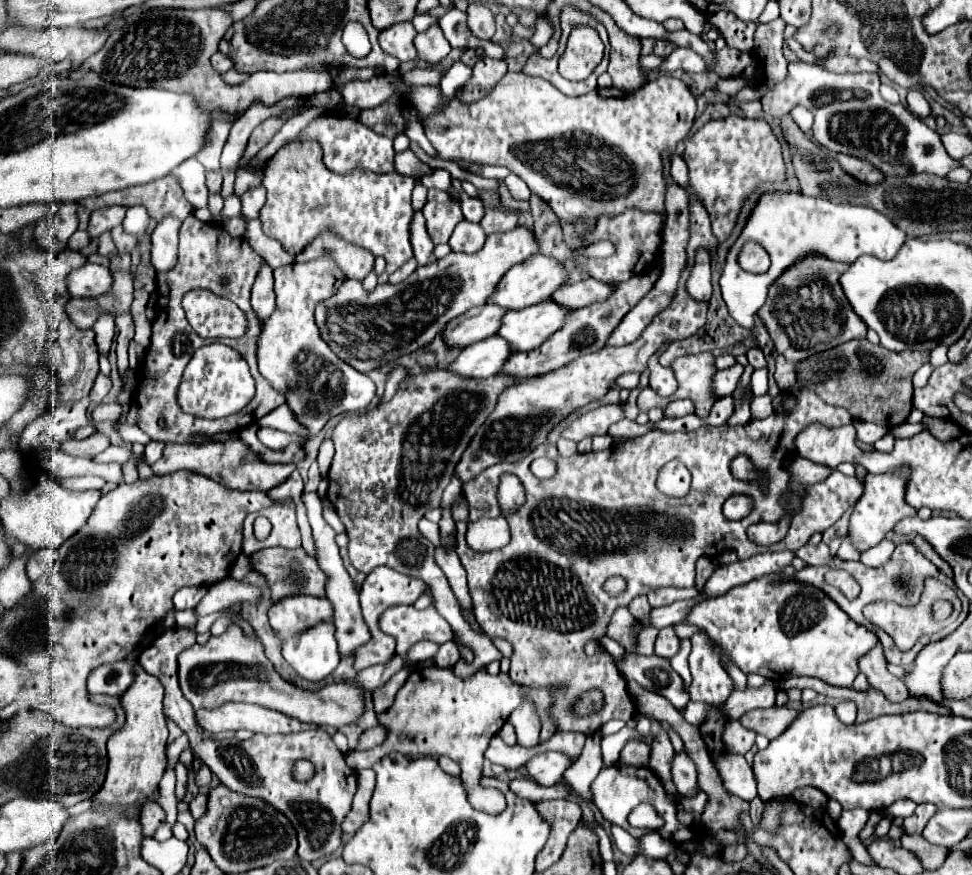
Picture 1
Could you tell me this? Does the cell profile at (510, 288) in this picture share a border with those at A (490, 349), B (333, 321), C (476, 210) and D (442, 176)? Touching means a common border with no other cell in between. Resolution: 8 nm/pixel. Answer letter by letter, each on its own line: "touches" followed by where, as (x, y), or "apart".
A: apart
B: touches (508, 271)
C: apart
D: apart

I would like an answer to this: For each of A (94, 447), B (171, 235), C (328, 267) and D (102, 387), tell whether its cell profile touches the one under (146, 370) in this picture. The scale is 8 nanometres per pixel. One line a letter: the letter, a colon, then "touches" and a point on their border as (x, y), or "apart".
A: apart
B: touches (176, 250)
C: touches (259, 371)
D: apart

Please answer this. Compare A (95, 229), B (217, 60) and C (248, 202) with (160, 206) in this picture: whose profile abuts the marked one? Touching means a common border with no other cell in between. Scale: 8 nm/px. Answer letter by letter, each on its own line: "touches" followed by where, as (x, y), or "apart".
A: touches (110, 205)
B: apart
C: apart

